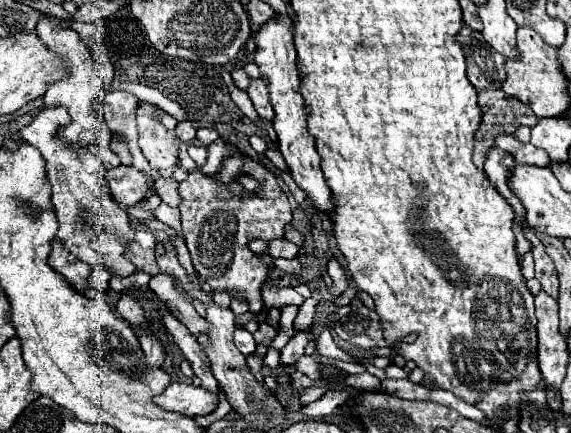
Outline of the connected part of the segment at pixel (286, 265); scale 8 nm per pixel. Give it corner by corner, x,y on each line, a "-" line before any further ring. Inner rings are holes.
279,258
274,261
274,266
278,267
289,274
299,274
301,264
297,259
283,259

